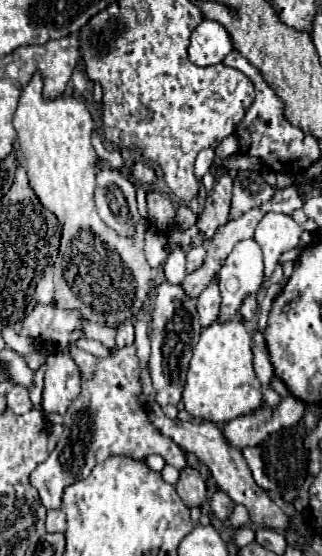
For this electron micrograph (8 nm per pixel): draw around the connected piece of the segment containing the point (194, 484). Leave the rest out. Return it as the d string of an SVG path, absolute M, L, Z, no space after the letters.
M188 466L188 468L184 468L180 472L176 492L178 492L178 496L184 500L184 504L188 508L202 506L202 502L206 500L206 482L202 480L202 476L200 476L200 472L196 468Z

